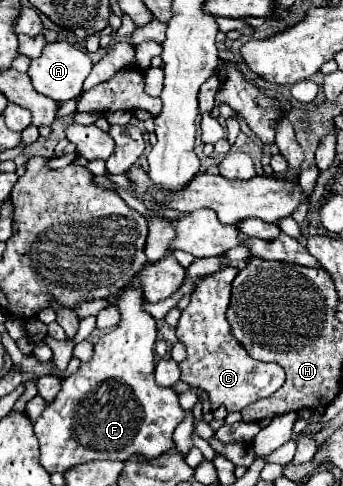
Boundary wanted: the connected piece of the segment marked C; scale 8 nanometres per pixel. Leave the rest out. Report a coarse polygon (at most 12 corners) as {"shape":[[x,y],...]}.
{"shape":[[237,267],[199,277],[181,313],[181,379],[213,411],[241,411],[285,383],[251,359],[225,311]]}

